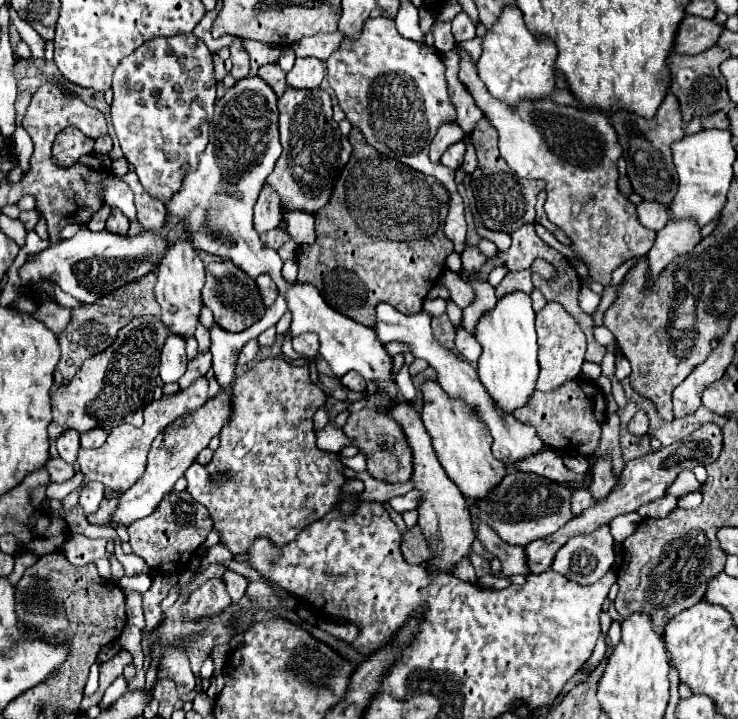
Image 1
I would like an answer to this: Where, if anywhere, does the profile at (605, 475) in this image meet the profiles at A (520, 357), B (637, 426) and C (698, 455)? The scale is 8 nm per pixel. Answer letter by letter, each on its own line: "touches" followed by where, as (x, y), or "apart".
A: apart
B: apart
C: touches (608, 495)

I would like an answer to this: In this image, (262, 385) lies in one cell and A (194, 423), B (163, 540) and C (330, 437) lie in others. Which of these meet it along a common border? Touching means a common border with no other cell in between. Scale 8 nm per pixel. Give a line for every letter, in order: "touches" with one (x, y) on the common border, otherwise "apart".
A: touches (229, 413)
B: touches (203, 506)
C: touches (321, 449)

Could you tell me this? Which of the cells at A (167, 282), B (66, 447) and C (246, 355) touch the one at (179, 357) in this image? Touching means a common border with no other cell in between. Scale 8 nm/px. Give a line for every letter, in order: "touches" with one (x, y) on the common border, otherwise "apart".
A: touches (176, 335)
B: apart
C: apart

